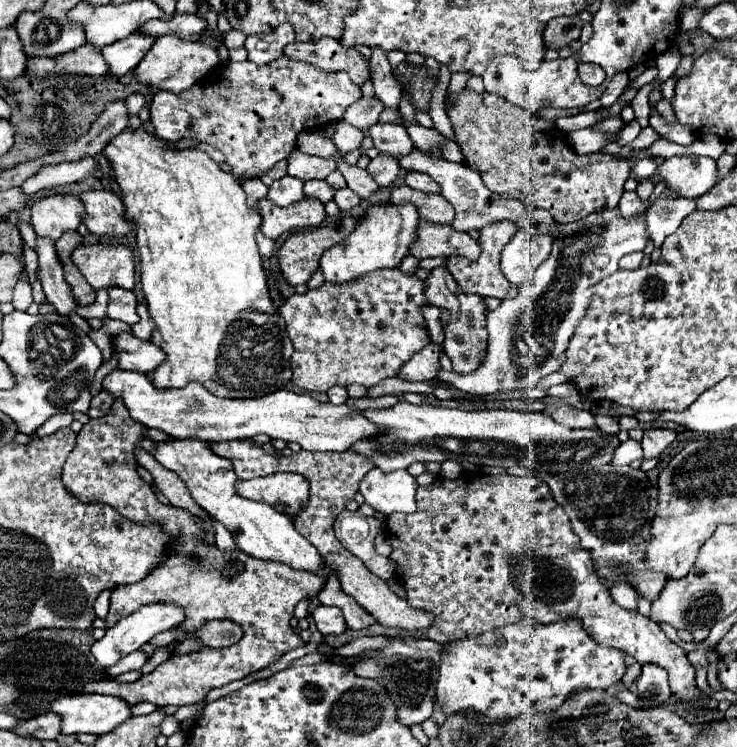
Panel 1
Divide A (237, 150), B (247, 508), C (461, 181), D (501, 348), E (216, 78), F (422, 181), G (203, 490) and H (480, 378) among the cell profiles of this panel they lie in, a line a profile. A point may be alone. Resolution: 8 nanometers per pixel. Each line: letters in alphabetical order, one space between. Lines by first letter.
A E
B G
C
D H
F

